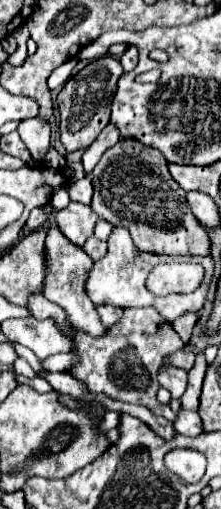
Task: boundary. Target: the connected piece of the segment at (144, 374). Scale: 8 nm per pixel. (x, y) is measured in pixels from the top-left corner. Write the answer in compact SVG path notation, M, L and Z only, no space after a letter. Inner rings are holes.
M43 295L29 297L27 309L36 319L53 317L53 321L61 321L61 331L73 339L73 353L79 355L79 361L71 367L71 375L83 381L87 391L105 393L107 397L123 403L141 403L153 413L161 413L163 405L157 401L157 373L163 357L183 349L183 341L155 309L125 309L121 319L101 337L91 337L89 333L73 327L69 315L59 305L53 305L53 301L47 301Z

